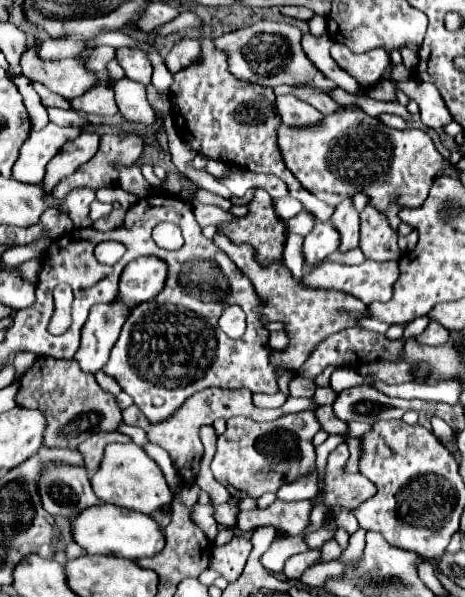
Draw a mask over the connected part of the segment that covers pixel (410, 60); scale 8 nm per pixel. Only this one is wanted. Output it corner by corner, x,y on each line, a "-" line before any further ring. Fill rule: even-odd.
404,47
404,49
400,50
400,54
403,59
403,64
408,67
408,71
410,71
410,77
414,77
414,71
416,71
416,66
419,61
417,52

